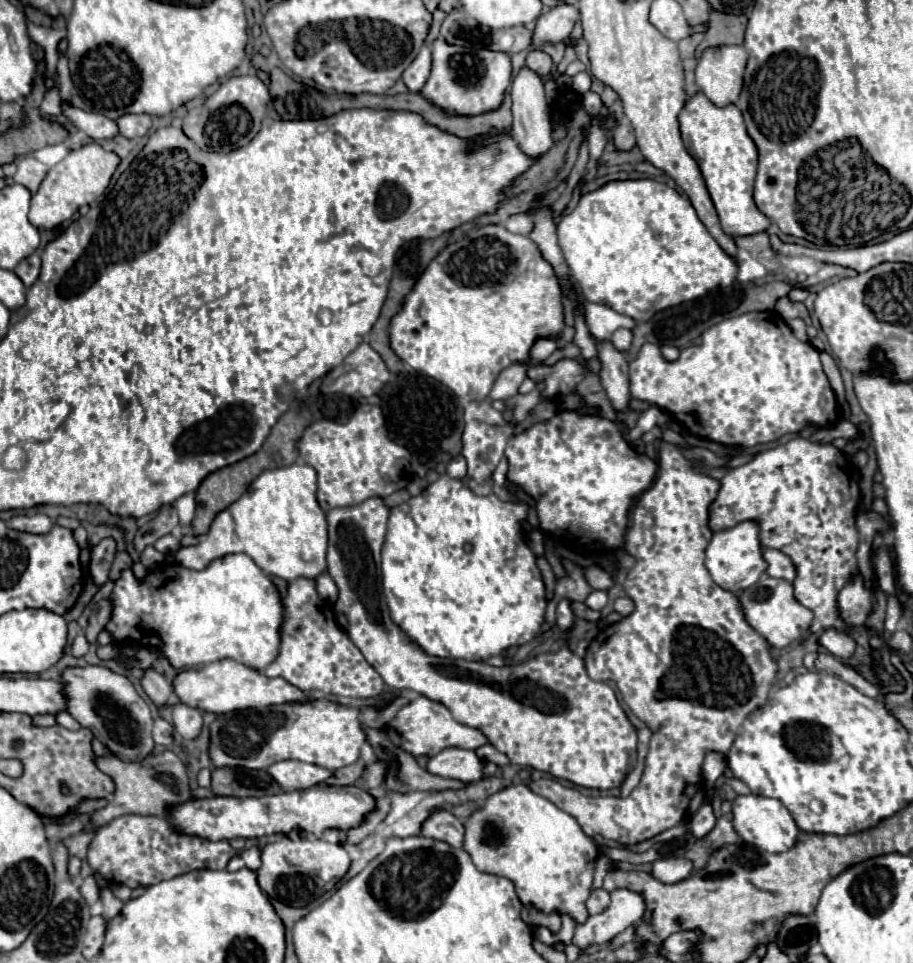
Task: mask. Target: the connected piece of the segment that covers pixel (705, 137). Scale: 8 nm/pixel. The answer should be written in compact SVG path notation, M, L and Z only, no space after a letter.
M698 91L696 95L686 99L678 115L678 121L684 147L696 159L702 171L724 233L730 237L738 237L766 231L770 221L766 215L760 213L752 199L758 153L754 141L746 133L740 109L736 105L716 107L702 91Z

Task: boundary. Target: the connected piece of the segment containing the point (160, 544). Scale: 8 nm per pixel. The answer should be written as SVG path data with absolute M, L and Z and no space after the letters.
M166 535L166 537L160 537L160 539L154 543L154 547L156 547L158 551L164 551L164 553L168 553L168 551L178 551L180 541L178 541L176 537L172 537L172 535Z

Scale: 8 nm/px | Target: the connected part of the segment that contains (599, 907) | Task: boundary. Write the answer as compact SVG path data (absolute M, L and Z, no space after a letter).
M594 889L586 901L586 909L590 915L594 913L602 913L610 903L610 895L604 889Z

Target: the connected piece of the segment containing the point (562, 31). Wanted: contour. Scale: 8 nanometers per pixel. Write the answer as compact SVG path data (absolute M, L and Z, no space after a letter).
M560 5L550 9L546 15L540 15L534 27L532 45L538 49L542 45L564 43L578 19L578 9L572 5Z

